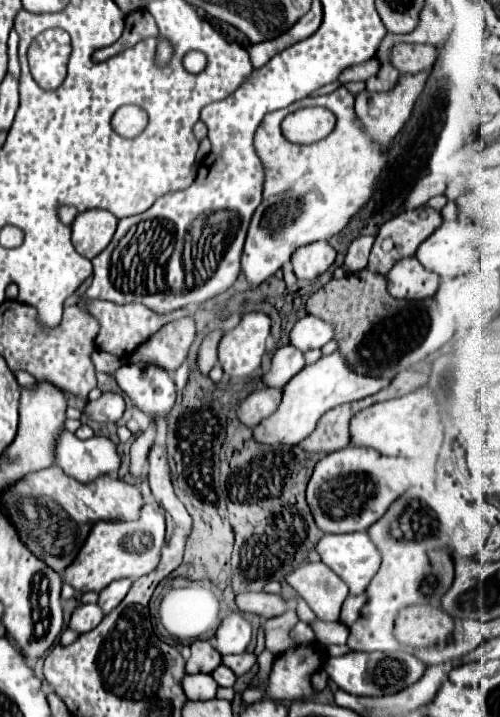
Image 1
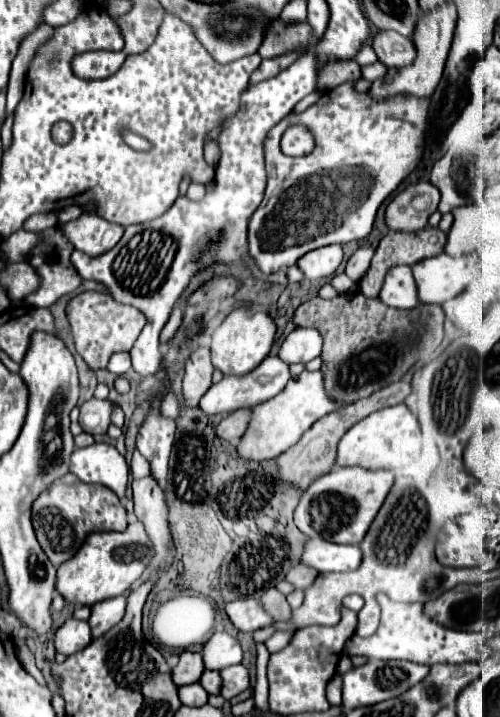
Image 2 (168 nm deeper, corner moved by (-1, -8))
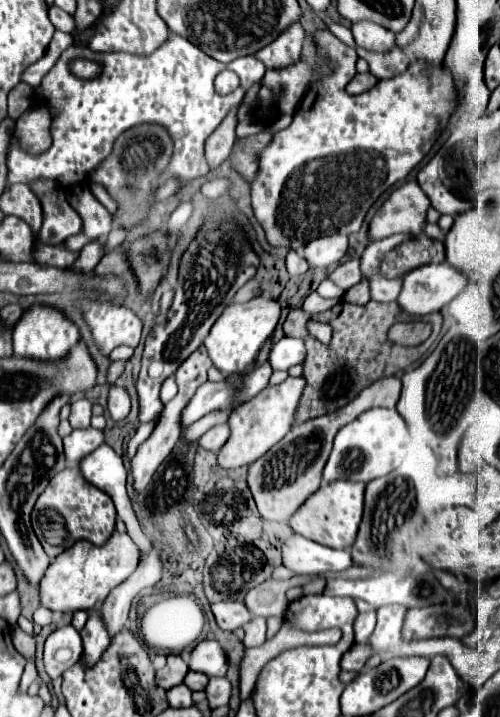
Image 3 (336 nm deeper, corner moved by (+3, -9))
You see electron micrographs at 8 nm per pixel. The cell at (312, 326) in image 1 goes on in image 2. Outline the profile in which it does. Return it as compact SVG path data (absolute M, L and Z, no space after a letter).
M294 328L286 340L280 346L278 358L282 358L286 364L296 364L296 362L310 362L322 352L322 338L318 330L310 328Z

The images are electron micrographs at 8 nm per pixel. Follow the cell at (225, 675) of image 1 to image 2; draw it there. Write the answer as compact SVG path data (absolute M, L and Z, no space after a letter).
M204 670L202 678L200 678L200 684L204 686L204 690L208 694L220 694L220 686L222 686L222 680L220 680L220 674L218 672L212 672L212 670Z

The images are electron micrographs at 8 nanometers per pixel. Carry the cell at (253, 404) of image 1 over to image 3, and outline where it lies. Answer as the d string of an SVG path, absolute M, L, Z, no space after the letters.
M220 423L200 437L200 447L210 449L210 451L220 451L220 447L228 441L228 437L230 437L228 423Z

